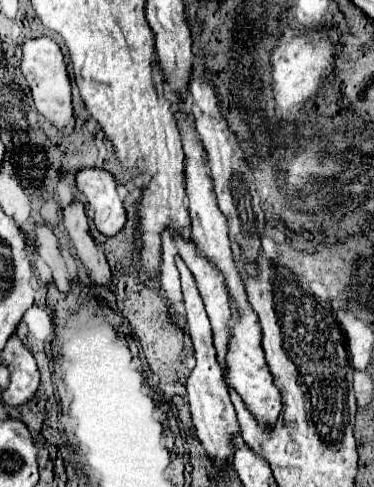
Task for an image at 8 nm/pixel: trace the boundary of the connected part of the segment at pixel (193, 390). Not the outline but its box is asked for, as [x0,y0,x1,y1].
[176,255,238,467]

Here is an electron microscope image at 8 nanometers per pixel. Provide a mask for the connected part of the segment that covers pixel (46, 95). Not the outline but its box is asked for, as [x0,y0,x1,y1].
[22,37,70,125]

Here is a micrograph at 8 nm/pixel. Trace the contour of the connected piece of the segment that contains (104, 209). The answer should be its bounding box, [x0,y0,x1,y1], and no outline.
[76,167,128,237]

